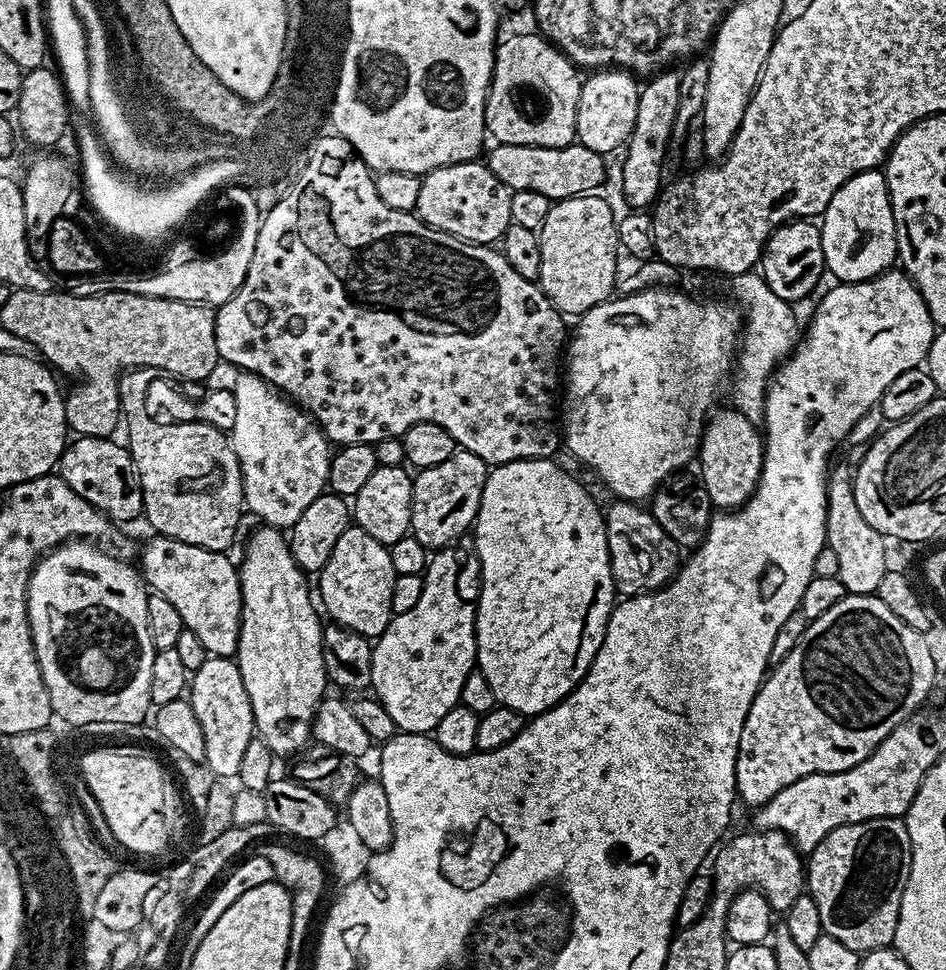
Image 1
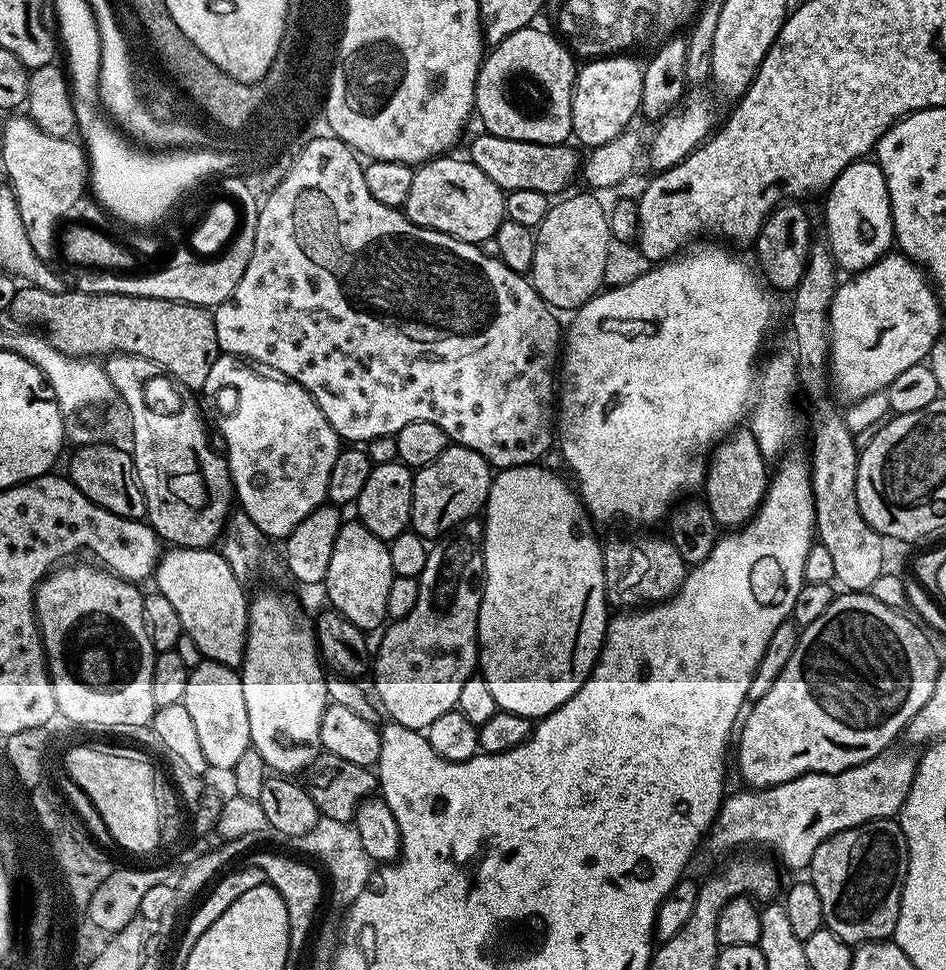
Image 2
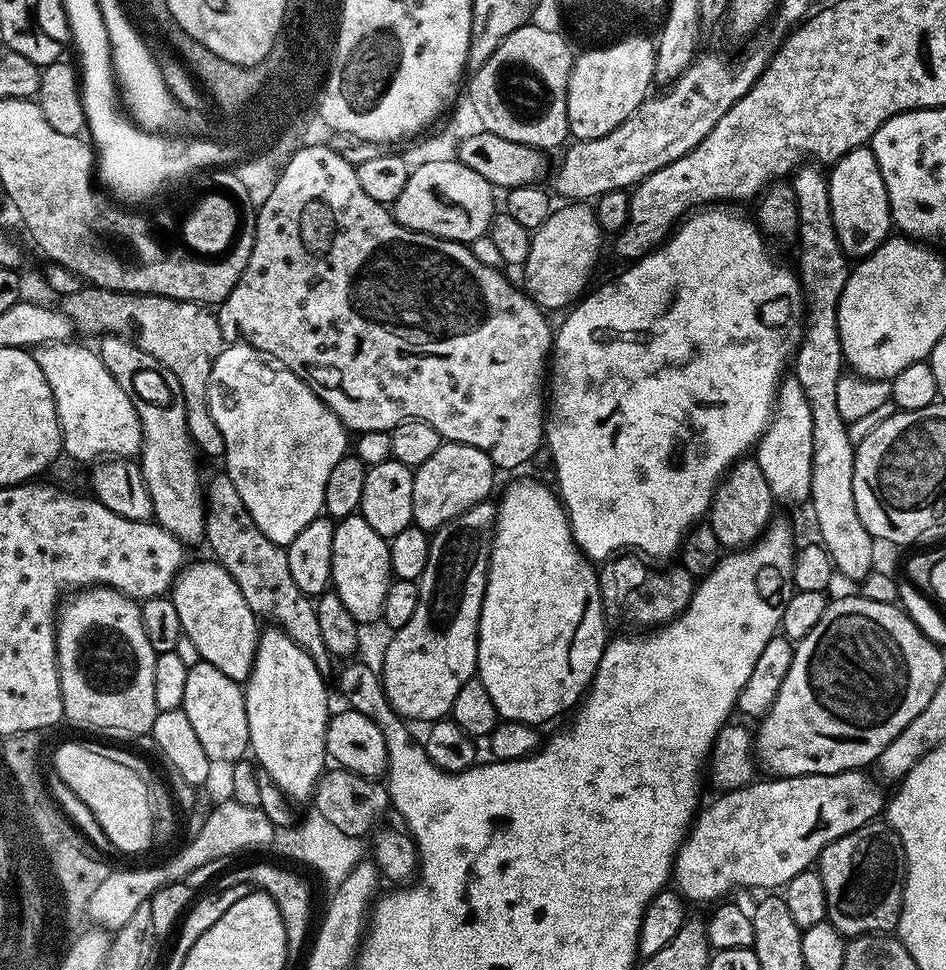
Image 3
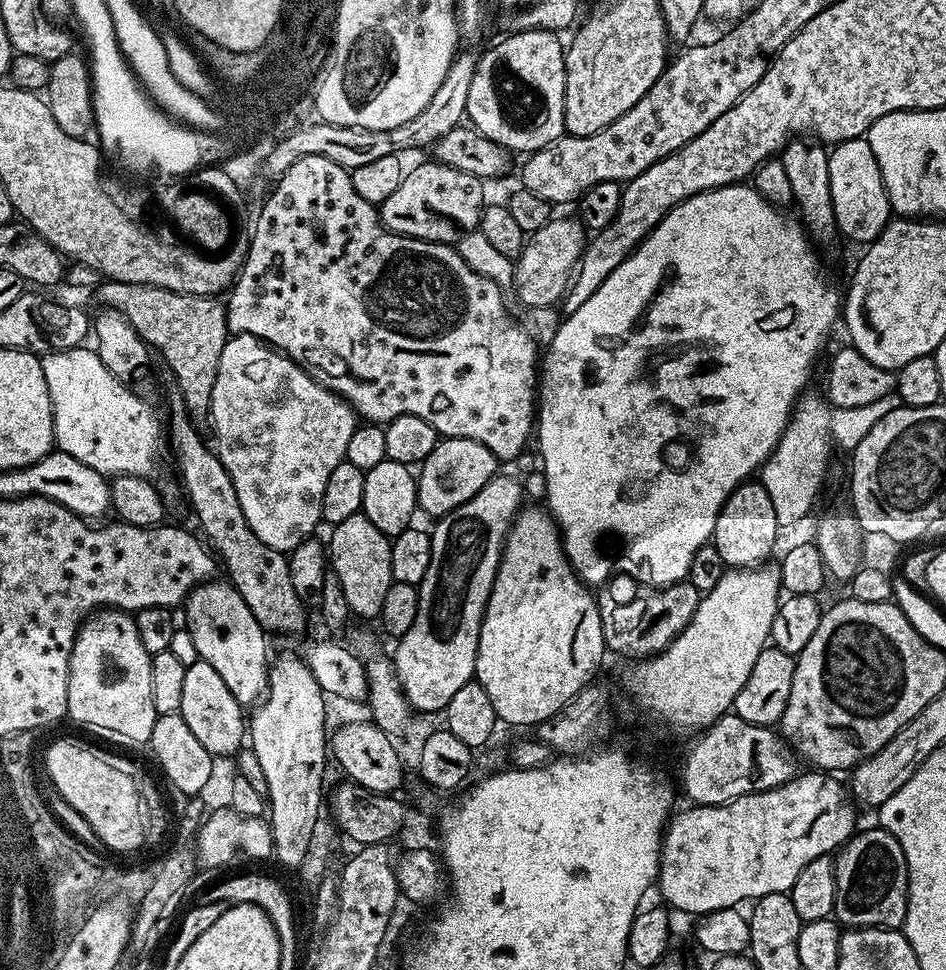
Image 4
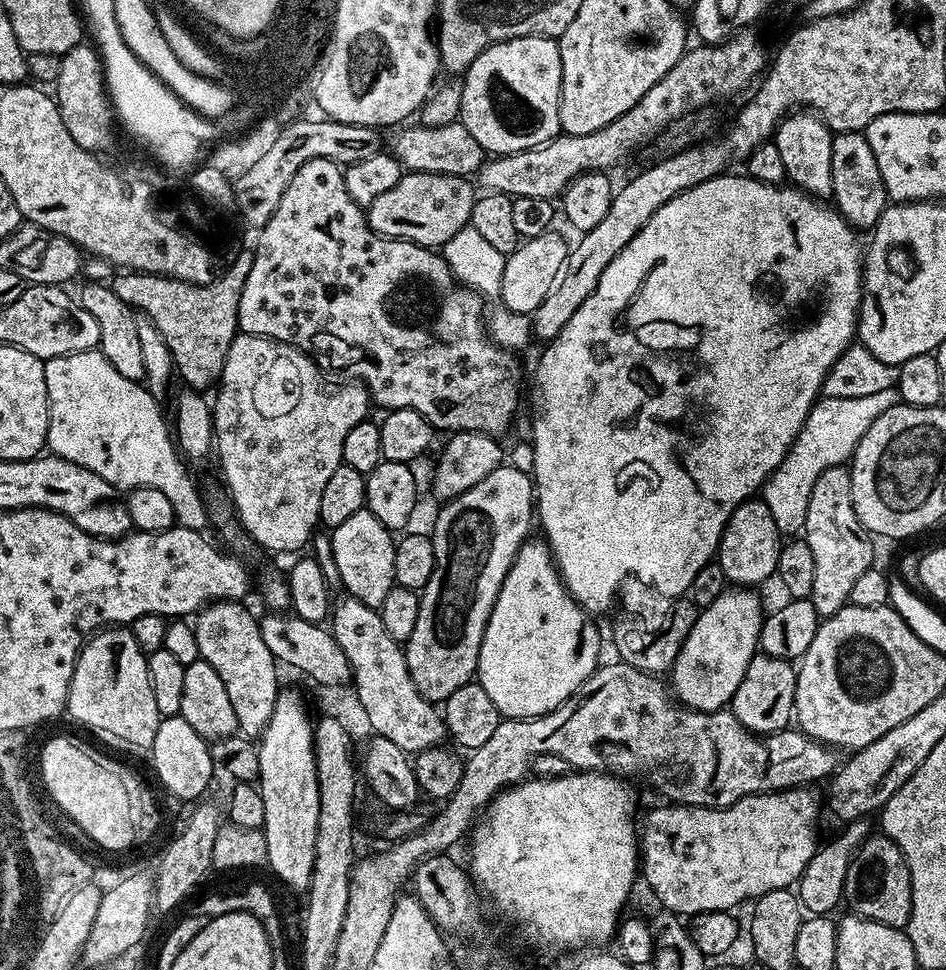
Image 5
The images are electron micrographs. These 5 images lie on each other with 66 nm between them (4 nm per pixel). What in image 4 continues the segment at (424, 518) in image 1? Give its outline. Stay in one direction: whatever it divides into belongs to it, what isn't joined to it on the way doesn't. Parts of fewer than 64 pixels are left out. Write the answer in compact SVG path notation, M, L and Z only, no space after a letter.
M470 438L437 439L434 450L419 465L416 478L416 503L421 513L439 518L447 512L454 511L462 502L470 502L486 482L490 482L498 472L498 461L495 454L486 450L482 442L474 442Z

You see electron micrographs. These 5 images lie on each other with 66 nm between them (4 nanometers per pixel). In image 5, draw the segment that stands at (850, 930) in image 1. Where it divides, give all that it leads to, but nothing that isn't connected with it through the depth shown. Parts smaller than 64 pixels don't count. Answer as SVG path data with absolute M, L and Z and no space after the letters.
M872 834L853 854L849 869L846 870L843 899L857 916L891 928L907 929L912 909L912 875L902 850L898 850L889 836Z

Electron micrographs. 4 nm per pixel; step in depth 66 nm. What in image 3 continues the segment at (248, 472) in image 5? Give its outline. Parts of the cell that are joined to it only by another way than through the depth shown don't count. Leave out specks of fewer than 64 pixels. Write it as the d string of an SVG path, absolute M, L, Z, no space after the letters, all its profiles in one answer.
M232 342L220 349L218 358L214 362L214 370L210 374L208 409L218 426L218 430L222 430L222 438L224 439L223 471L228 474L230 481L234 482L234 487L238 490L238 495L242 498L243 505L250 512L250 517L254 518L255 525L258 526L259 530L262 530L263 534L266 534L266 538L276 544L286 546L290 542L294 542L294 538L298 538L298 534L302 534L302 530L306 530L306 526L310 526L310 522L321 519L324 512L324 499L326 498L326 482L330 479L330 473L334 471L334 466L338 466L338 462L350 448L350 433L348 429L317 398L314 390L310 390L310 386L306 386L306 382L302 382L288 369L269 362L264 353L256 348L251 348L243 342Z

